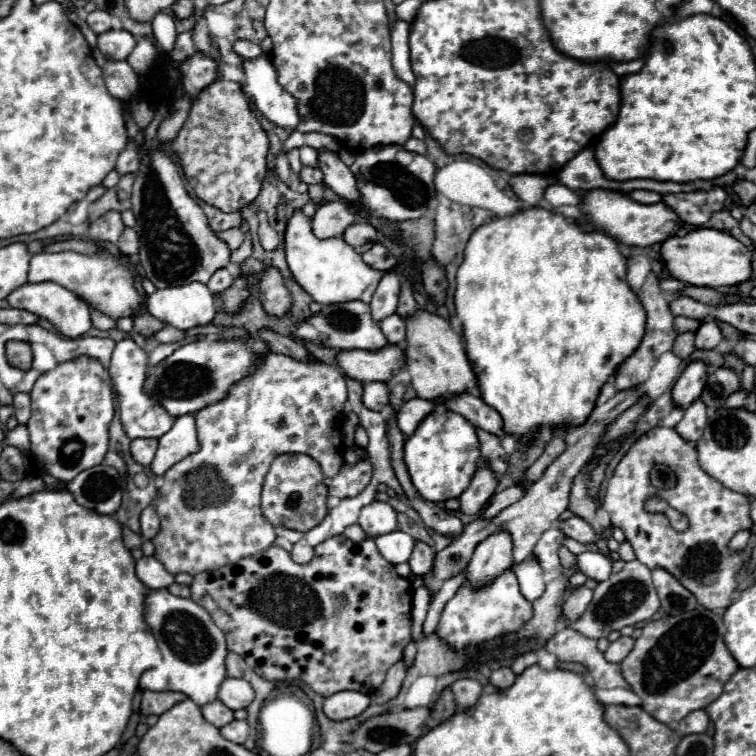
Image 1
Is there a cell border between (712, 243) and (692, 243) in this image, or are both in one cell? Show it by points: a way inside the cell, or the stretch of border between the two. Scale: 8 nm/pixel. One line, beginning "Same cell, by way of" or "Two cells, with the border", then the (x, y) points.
Same cell, by way of (702, 243)

